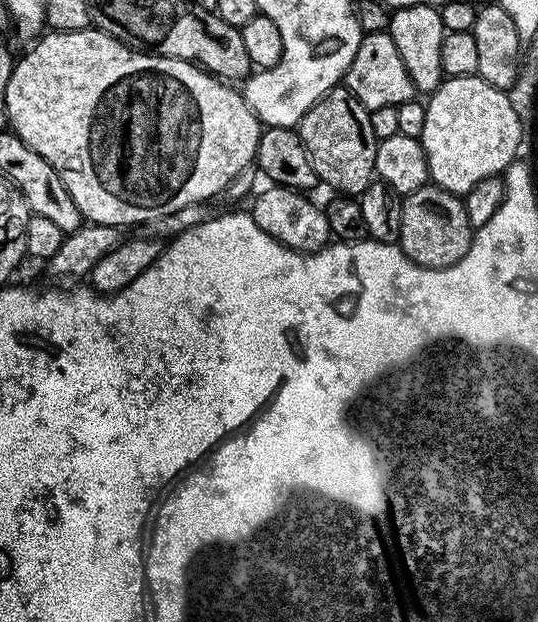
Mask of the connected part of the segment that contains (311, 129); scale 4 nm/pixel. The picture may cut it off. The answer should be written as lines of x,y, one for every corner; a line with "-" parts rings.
338,84
324,94
312,108
301,118
299,133
303,140
303,148
307,148
307,156
315,168
318,179
325,182
341,196
359,196
375,181
375,152
377,151
378,138
371,132
371,111
344,85

